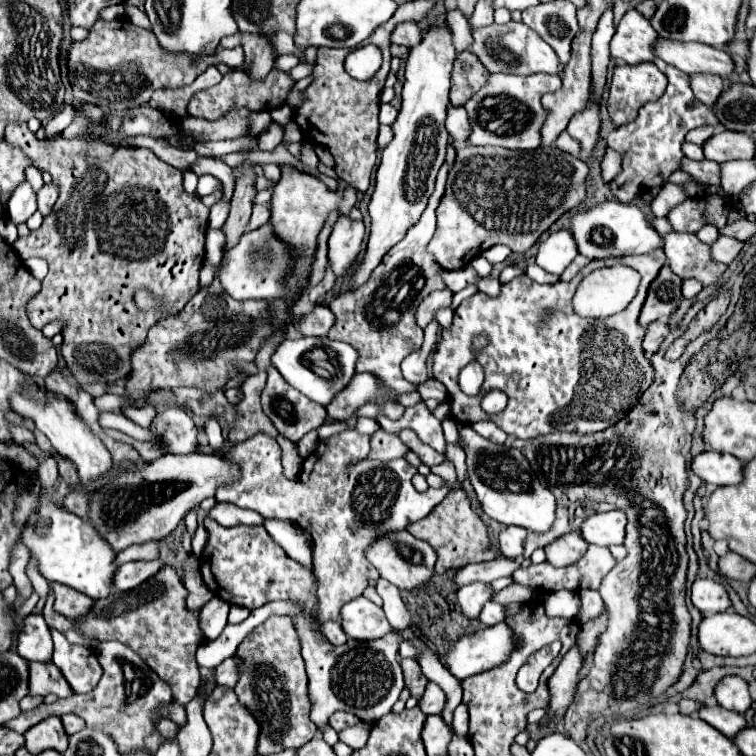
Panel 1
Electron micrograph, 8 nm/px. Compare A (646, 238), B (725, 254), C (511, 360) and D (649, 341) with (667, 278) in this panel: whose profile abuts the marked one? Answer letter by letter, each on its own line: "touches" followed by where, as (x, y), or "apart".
A: apart
B: apart
C: touches (645, 297)
D: touches (655, 321)

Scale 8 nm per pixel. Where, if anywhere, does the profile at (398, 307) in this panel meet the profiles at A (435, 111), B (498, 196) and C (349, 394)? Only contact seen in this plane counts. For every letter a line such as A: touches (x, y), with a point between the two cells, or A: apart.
A: touches (407, 229)
B: touches (436, 223)
C: touches (377, 383)

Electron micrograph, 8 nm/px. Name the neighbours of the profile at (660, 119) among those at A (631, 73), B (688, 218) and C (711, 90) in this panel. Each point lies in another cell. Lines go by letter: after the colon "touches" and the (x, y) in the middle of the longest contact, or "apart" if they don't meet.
A: touches (645, 103)
B: apart
C: touches (695, 95)

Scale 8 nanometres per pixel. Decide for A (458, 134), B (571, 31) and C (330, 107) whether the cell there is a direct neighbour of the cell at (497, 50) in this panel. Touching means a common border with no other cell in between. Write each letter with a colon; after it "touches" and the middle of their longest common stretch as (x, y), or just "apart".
A: apart
B: touches (545, 42)
C: apart

